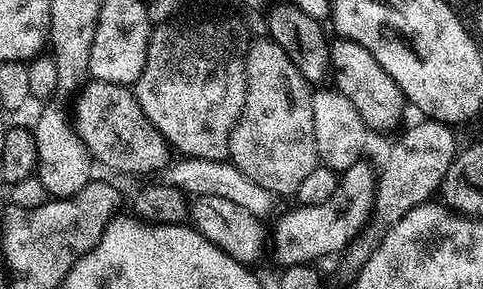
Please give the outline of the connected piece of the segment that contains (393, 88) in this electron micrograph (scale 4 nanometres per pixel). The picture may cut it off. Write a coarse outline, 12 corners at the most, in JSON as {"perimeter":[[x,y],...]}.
{"perimeter":[[332,37],[330,77],[372,131],[404,96],[369,48]]}

